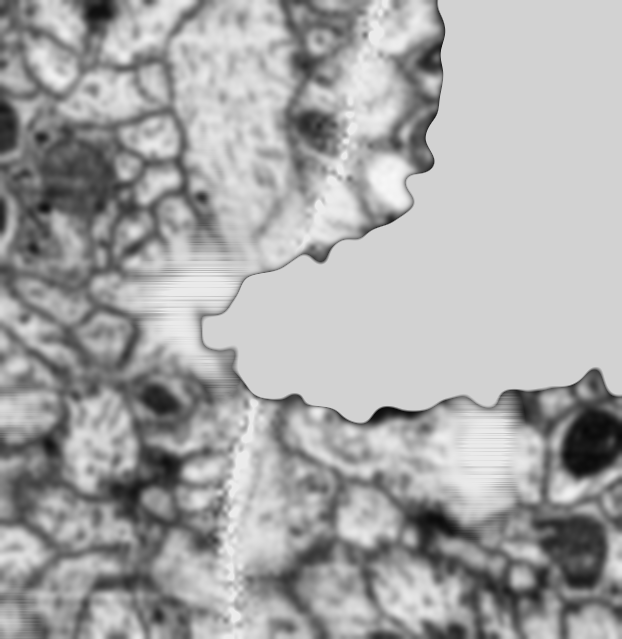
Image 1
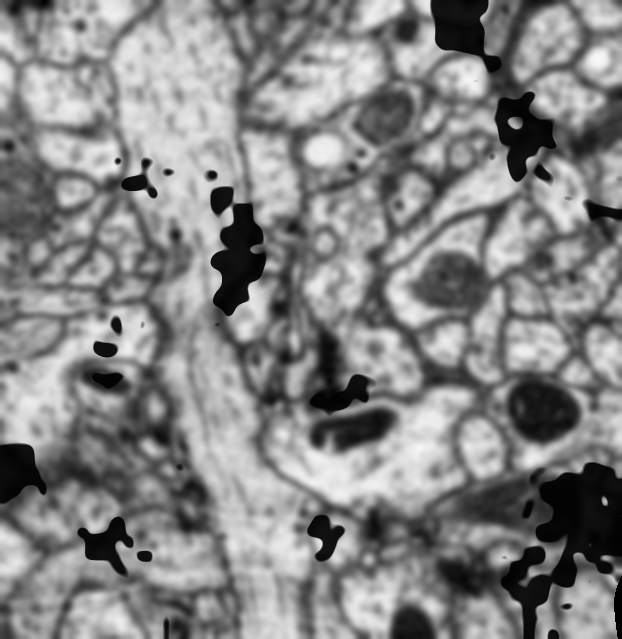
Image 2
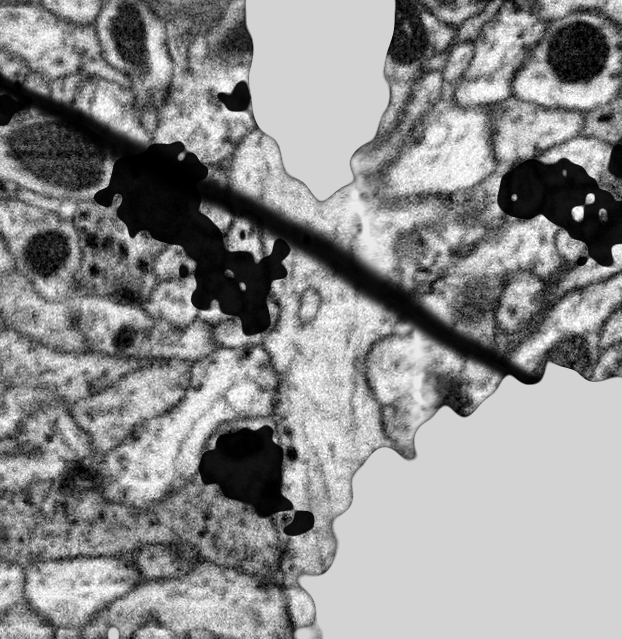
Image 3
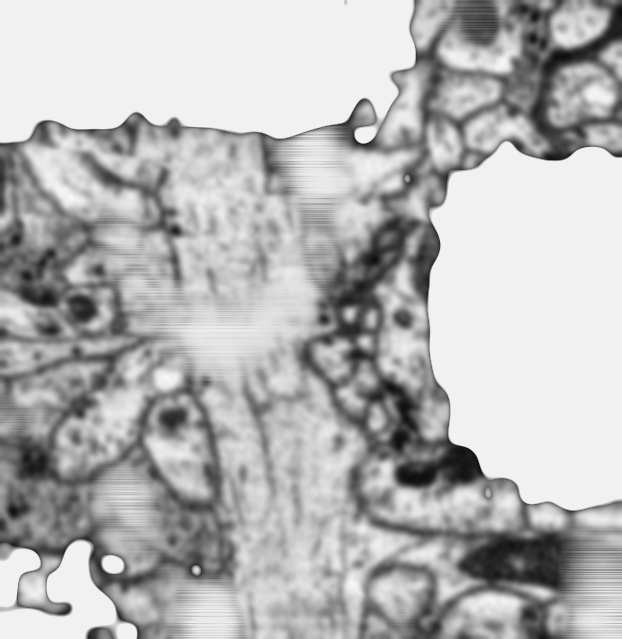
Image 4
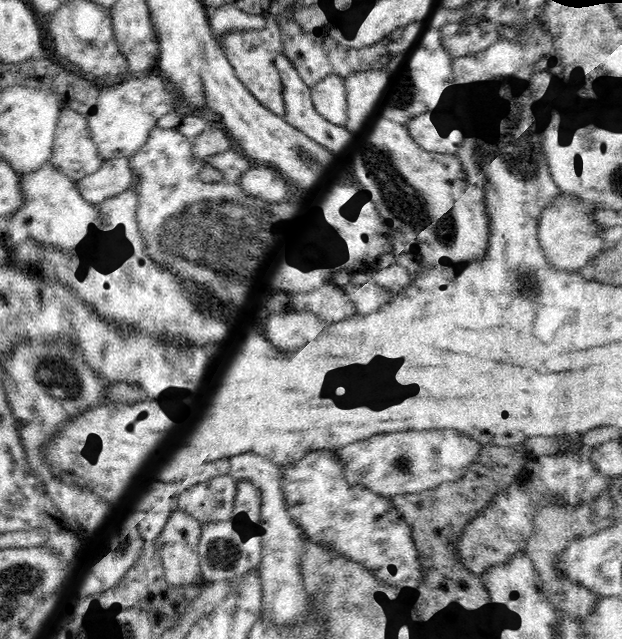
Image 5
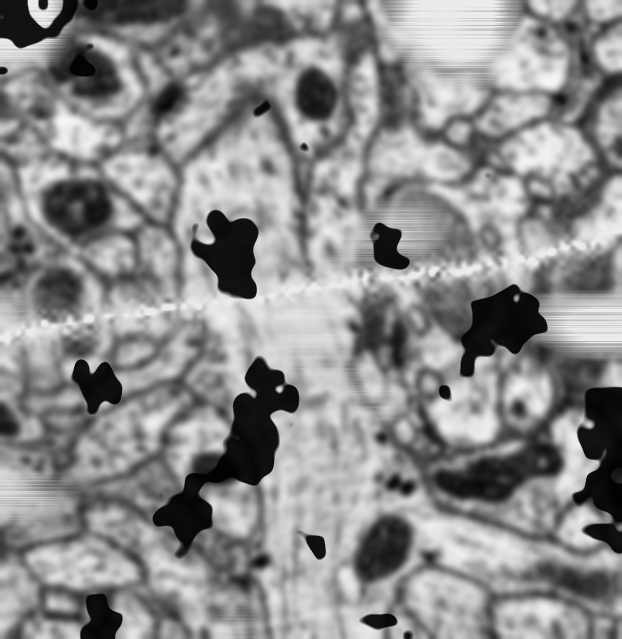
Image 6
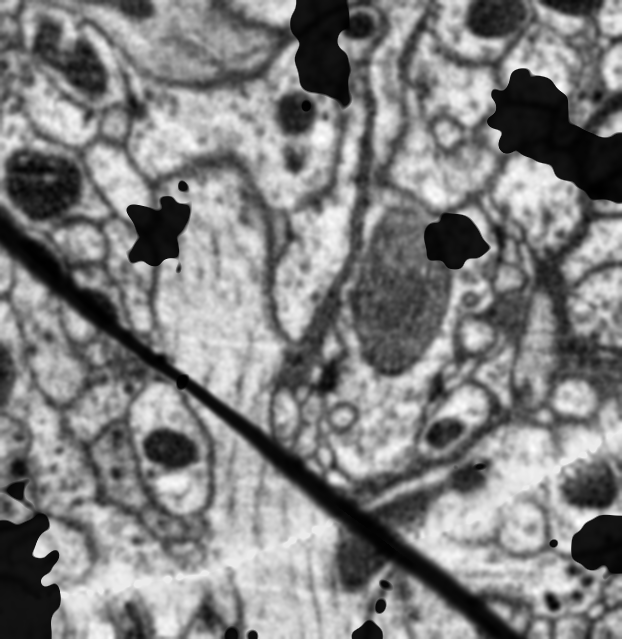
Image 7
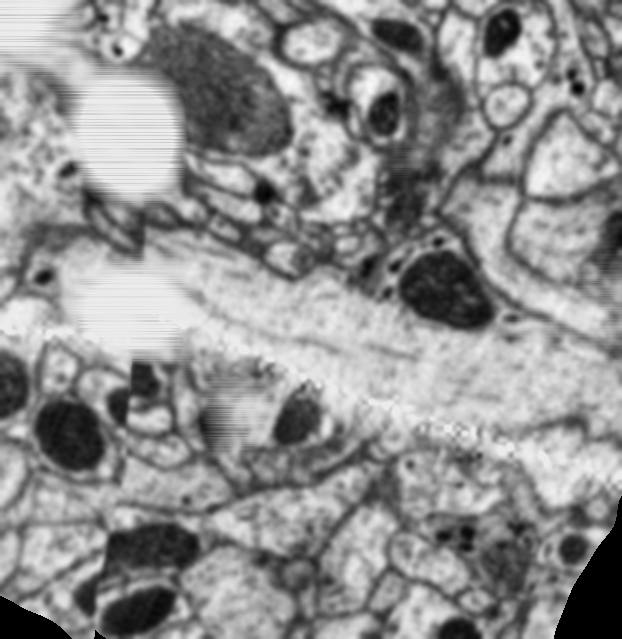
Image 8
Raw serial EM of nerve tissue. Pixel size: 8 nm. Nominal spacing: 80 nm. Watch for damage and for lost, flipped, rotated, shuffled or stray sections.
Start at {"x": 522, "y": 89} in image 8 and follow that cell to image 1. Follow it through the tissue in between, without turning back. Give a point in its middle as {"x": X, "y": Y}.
{"x": 527, "y": 451}

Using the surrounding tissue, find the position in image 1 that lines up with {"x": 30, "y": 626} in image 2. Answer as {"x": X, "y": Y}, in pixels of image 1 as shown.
{"x": 54, "y": 618}

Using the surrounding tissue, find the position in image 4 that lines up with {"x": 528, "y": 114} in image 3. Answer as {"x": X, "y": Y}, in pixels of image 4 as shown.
{"x": 443, "y": 78}

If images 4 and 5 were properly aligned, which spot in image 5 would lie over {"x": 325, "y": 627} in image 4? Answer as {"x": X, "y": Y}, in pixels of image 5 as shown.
{"x": 590, "y": 329}

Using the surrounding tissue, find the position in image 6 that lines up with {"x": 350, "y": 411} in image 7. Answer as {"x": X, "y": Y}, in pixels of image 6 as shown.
{"x": 430, "y": 377}

